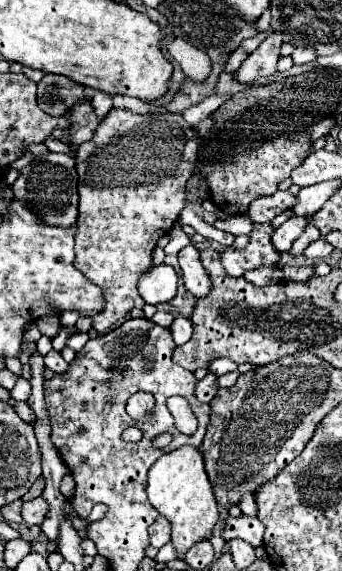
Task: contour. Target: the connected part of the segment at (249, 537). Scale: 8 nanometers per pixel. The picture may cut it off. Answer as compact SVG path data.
M229 517L225 527L223 527L223 537L225 541L233 541L233 539L243 539L245 543L259 547L263 545L263 533L265 527L261 525L261 521L257 517Z

